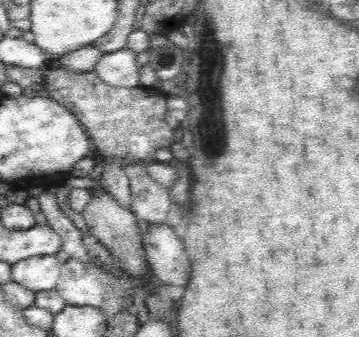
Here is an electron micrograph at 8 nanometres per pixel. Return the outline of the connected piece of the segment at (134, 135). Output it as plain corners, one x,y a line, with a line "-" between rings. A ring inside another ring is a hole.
58,67
48,73
44,89
78,118
90,143
104,160
151,163
158,149
174,143
173,129
164,122
166,95
147,82
133,88
114,87
104,83
94,71
78,73

